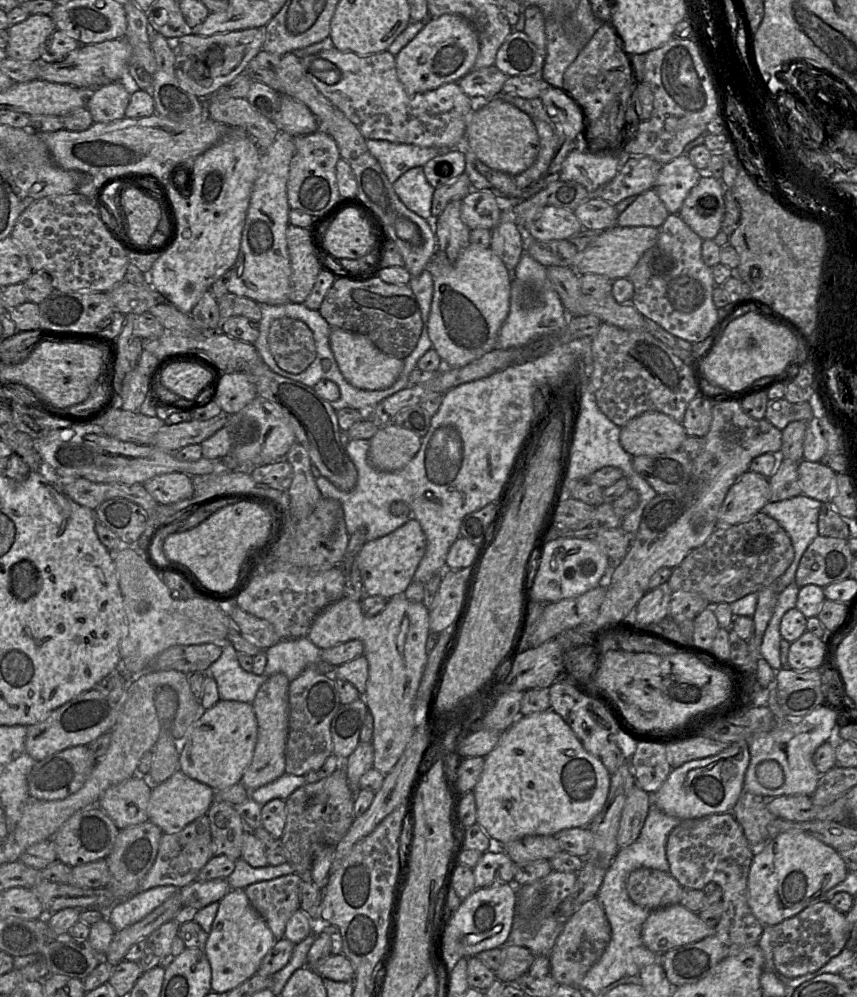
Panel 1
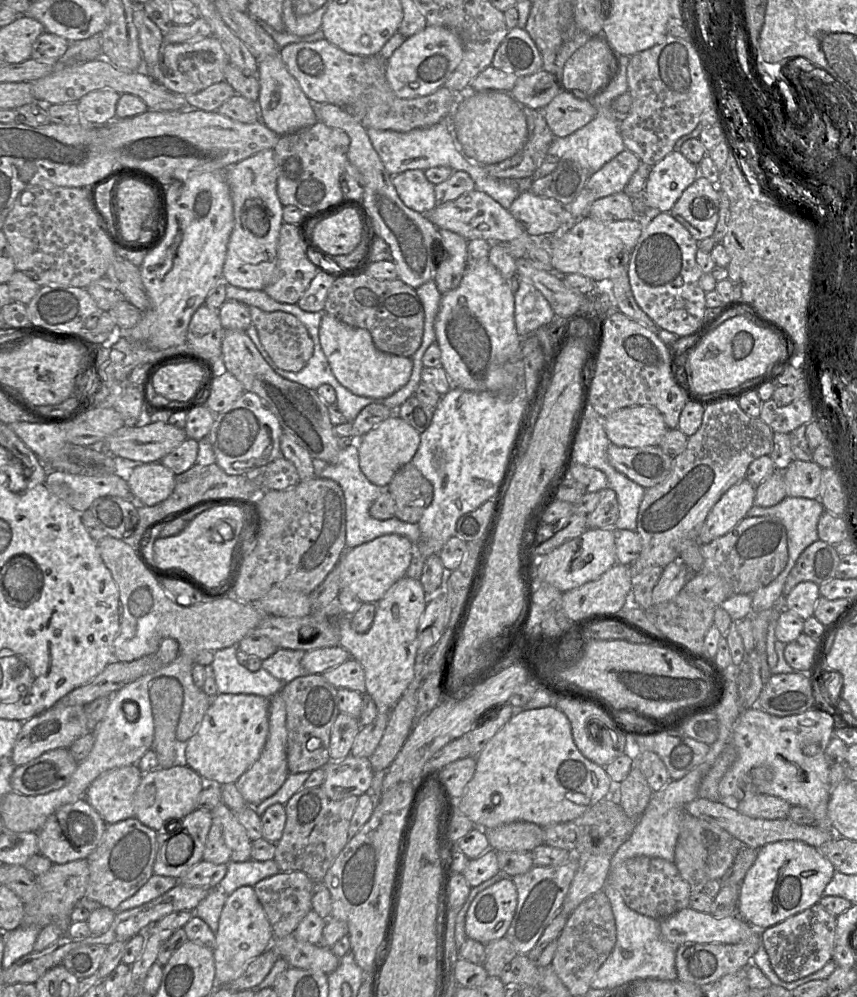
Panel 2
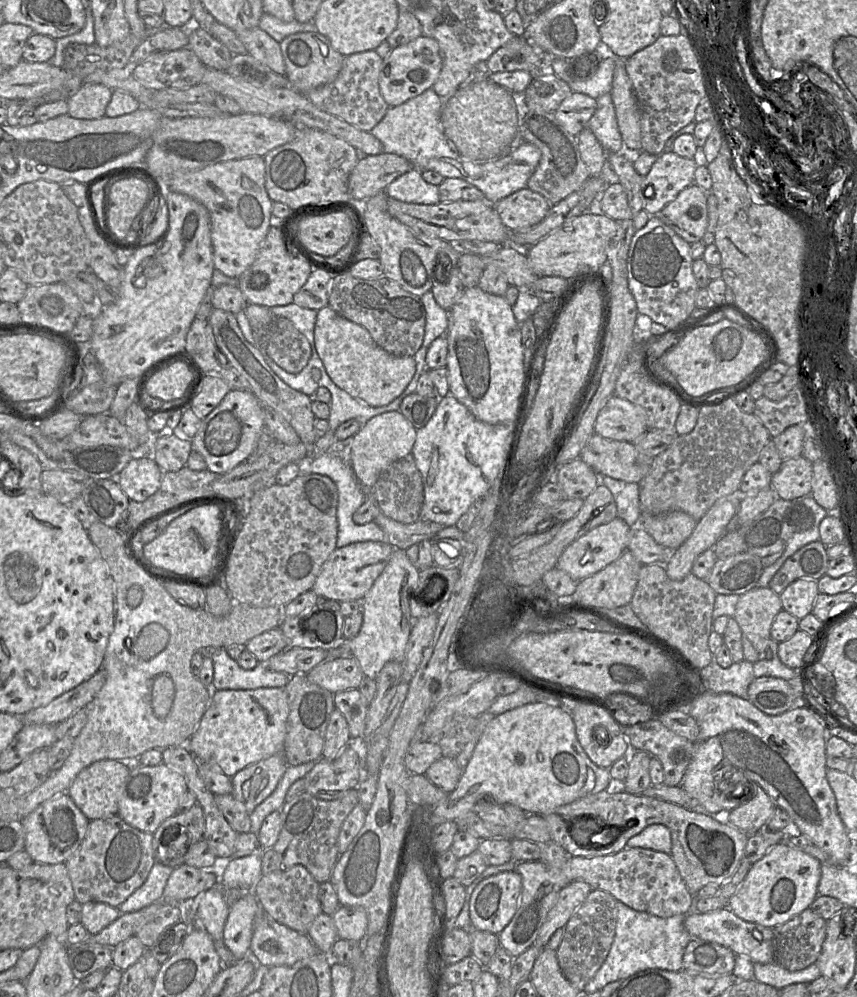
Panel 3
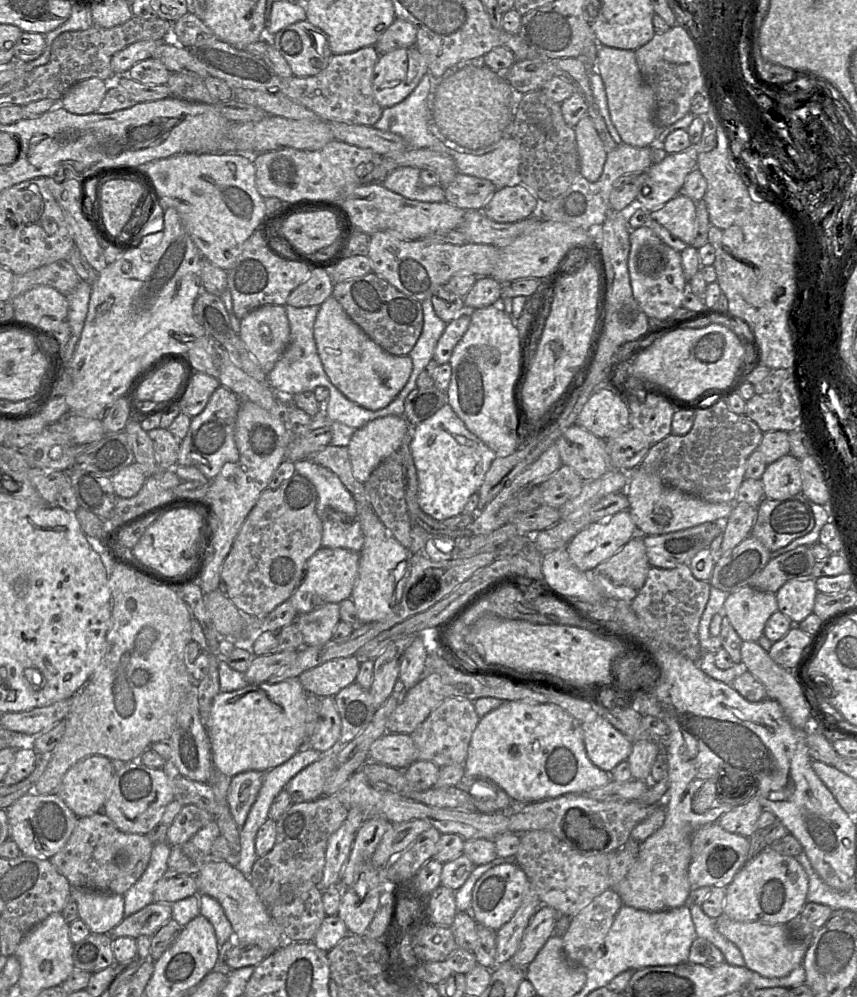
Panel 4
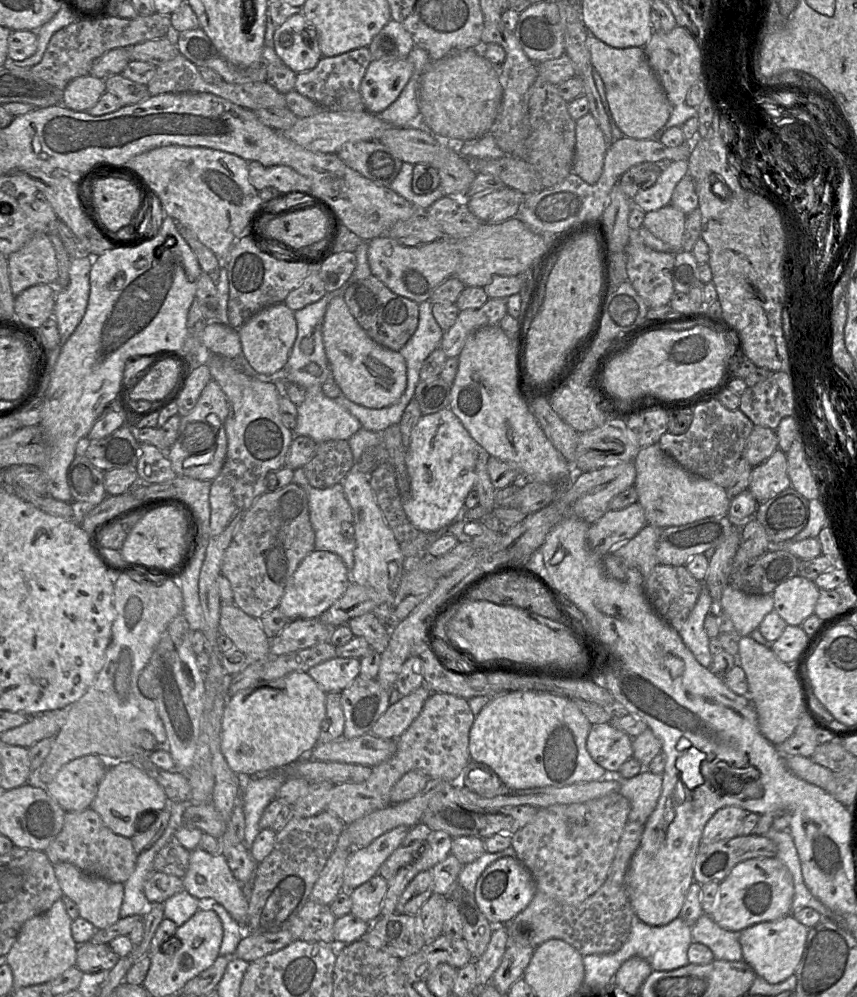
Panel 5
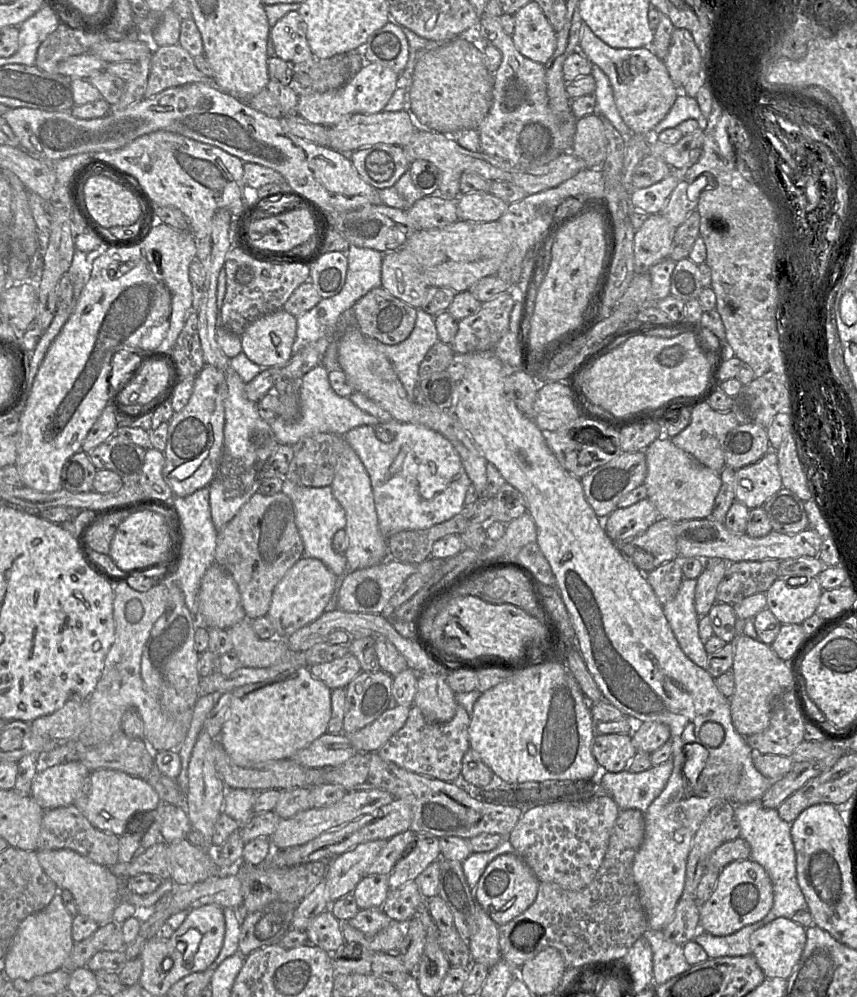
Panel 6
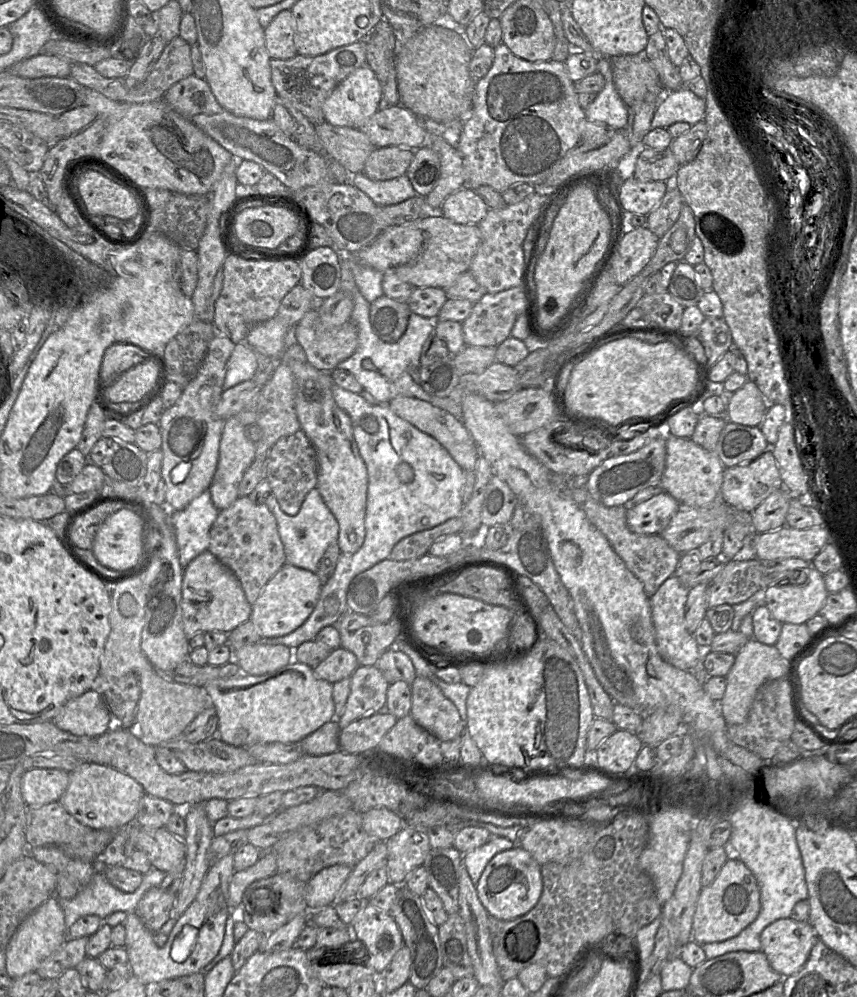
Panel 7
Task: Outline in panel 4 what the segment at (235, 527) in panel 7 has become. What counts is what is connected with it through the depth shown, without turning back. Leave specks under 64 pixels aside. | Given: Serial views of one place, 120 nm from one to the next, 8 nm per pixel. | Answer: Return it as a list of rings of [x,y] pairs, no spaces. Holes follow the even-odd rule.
[[[294,474],[275,489],[266,488],[248,514],[227,555],[221,572],[224,592],[246,614],[265,617],[287,600],[301,582],[308,559],[321,548],[322,521],[316,513],[318,493],[306,477]]]

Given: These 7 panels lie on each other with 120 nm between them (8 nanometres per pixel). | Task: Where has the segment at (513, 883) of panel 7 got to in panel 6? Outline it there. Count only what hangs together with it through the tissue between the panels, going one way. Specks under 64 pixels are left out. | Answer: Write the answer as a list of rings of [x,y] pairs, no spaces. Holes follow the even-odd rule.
[[[501,854],[487,865],[481,875],[475,890],[475,901],[500,926],[522,914],[534,903],[539,883],[530,867],[517,854]]]

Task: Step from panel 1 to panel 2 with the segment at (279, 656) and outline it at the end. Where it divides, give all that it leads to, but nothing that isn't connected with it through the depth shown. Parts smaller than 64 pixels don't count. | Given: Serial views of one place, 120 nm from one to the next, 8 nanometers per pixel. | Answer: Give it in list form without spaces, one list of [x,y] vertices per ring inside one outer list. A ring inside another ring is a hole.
[[[278,648],[271,656],[262,660],[262,668],[286,684],[297,677],[308,675],[301,666],[305,652],[301,649]]]

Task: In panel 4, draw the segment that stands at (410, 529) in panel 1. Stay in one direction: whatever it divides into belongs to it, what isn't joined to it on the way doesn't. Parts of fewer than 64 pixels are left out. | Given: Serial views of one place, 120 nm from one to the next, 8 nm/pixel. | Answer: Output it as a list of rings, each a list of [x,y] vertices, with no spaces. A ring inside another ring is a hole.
[[[319,548],[306,562],[304,575],[292,595],[287,599],[298,614],[307,613],[325,603],[340,603],[351,597],[358,576],[360,552],[346,548]]]

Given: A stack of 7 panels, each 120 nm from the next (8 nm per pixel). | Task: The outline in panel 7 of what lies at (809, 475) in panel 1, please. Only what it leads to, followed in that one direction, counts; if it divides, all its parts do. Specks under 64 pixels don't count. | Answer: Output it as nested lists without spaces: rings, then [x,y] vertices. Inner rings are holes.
[[[764,451],[750,463],[725,468],[720,499],[736,510],[751,513],[773,492],[782,488],[782,480],[774,455],[771,451]]]

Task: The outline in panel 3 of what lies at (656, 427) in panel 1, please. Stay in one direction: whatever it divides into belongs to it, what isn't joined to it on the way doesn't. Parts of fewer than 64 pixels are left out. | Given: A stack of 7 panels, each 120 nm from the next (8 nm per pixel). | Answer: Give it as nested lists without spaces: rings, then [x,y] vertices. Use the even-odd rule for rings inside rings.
[[[613,395],[599,412],[595,433],[608,439],[634,442],[648,430],[645,409]]]

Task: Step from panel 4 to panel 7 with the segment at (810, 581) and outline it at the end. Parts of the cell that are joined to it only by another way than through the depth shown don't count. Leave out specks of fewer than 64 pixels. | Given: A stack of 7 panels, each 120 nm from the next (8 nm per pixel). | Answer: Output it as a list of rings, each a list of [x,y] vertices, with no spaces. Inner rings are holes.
[[[813,566],[804,570],[808,570],[805,583],[800,585],[777,584],[763,591],[763,603],[772,613],[773,617],[782,624],[806,624],[810,619],[820,613],[829,594],[825,587],[824,575]]]

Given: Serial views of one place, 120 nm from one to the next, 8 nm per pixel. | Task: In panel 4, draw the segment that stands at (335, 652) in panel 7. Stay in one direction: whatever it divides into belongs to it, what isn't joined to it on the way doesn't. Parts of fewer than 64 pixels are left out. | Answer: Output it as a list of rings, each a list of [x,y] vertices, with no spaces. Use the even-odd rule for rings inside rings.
[[[355,656],[324,662],[299,675],[299,681],[308,694],[319,698],[334,697],[340,690],[355,683],[360,660]]]

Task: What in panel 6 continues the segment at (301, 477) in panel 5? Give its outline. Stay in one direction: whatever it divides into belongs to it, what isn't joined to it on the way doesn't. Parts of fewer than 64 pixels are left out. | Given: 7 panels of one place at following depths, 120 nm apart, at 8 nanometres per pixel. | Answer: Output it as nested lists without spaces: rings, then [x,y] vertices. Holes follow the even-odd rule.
[[[284,479],[281,491],[287,494],[293,502],[295,523],[304,546],[303,557],[321,560],[335,575],[337,575],[335,589],[325,607],[325,611],[337,609],[338,593],[343,583],[343,577],[347,572],[347,560],[344,553],[337,553],[333,550],[332,539],[335,533],[343,529],[346,525],[345,511],[334,497],[330,486],[302,486],[289,479]]]

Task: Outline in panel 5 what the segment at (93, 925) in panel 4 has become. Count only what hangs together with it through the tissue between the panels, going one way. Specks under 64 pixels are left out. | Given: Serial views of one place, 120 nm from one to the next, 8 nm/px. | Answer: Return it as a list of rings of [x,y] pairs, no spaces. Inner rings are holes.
[[[58,863],[53,866],[63,895],[76,903],[80,917],[93,924],[97,930],[106,929],[121,918],[120,910],[124,899],[122,883],[113,883],[87,874],[70,863]]]

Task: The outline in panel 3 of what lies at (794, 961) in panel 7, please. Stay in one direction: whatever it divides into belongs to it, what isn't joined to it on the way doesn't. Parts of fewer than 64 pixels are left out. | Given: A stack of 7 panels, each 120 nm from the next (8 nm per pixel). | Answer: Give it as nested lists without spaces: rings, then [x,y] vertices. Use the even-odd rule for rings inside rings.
[[[728,907],[709,913],[688,913],[685,915],[684,927],[691,938],[716,942],[730,948],[735,954],[747,955],[753,962],[770,963],[775,960],[773,928],[745,921]]]

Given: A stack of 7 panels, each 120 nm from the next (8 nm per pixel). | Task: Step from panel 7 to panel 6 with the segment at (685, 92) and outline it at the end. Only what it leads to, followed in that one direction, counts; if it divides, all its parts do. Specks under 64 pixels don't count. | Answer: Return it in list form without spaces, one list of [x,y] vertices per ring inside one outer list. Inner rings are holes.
[[[679,94],[666,116],[648,133],[646,136],[648,143],[657,142],[657,136],[667,128],[675,128],[681,122],[693,119],[697,120],[698,128],[705,130],[705,119],[700,111],[699,105],[695,98],[686,94]]]

